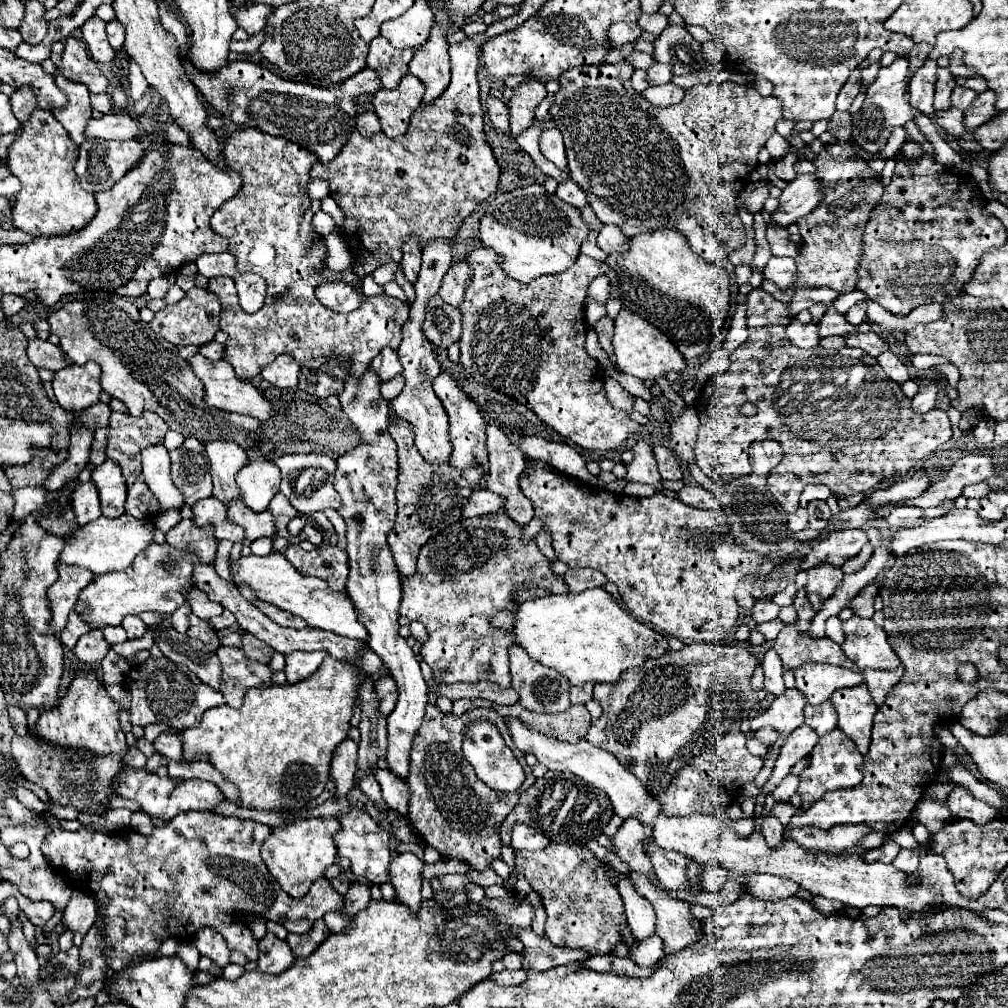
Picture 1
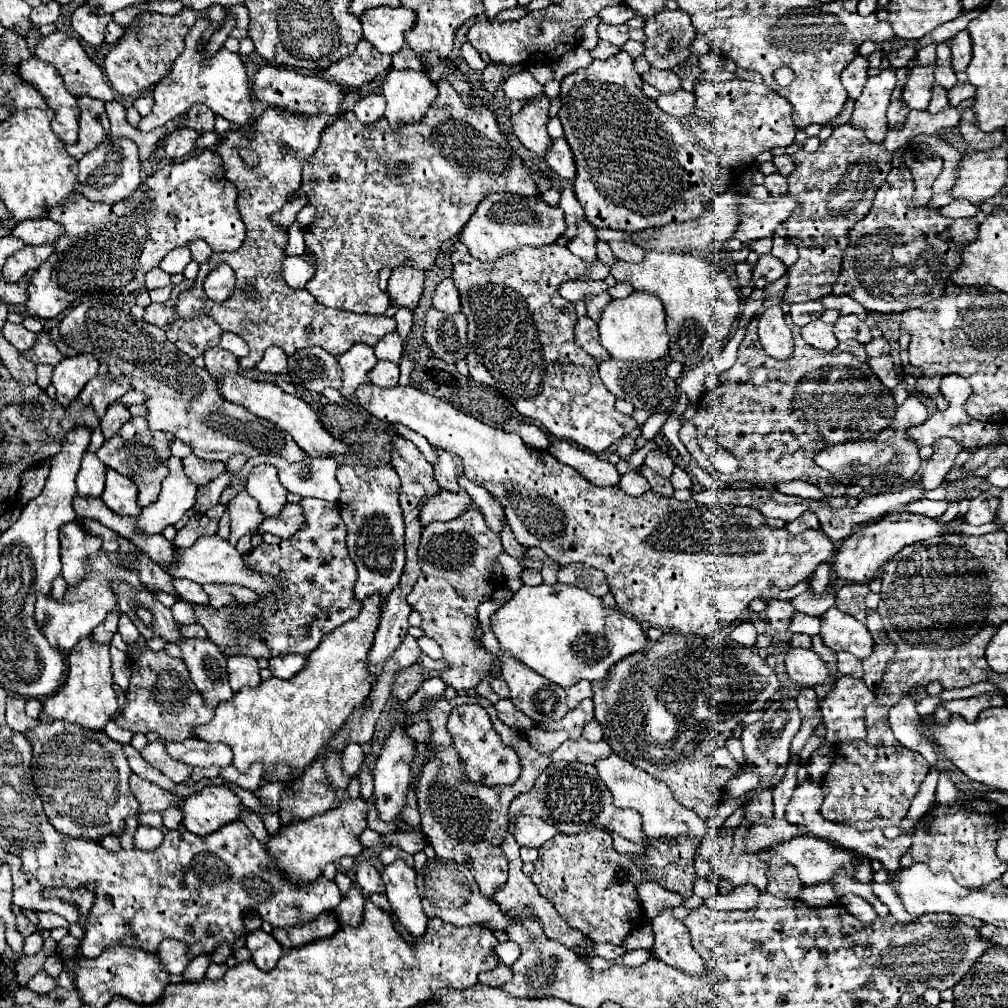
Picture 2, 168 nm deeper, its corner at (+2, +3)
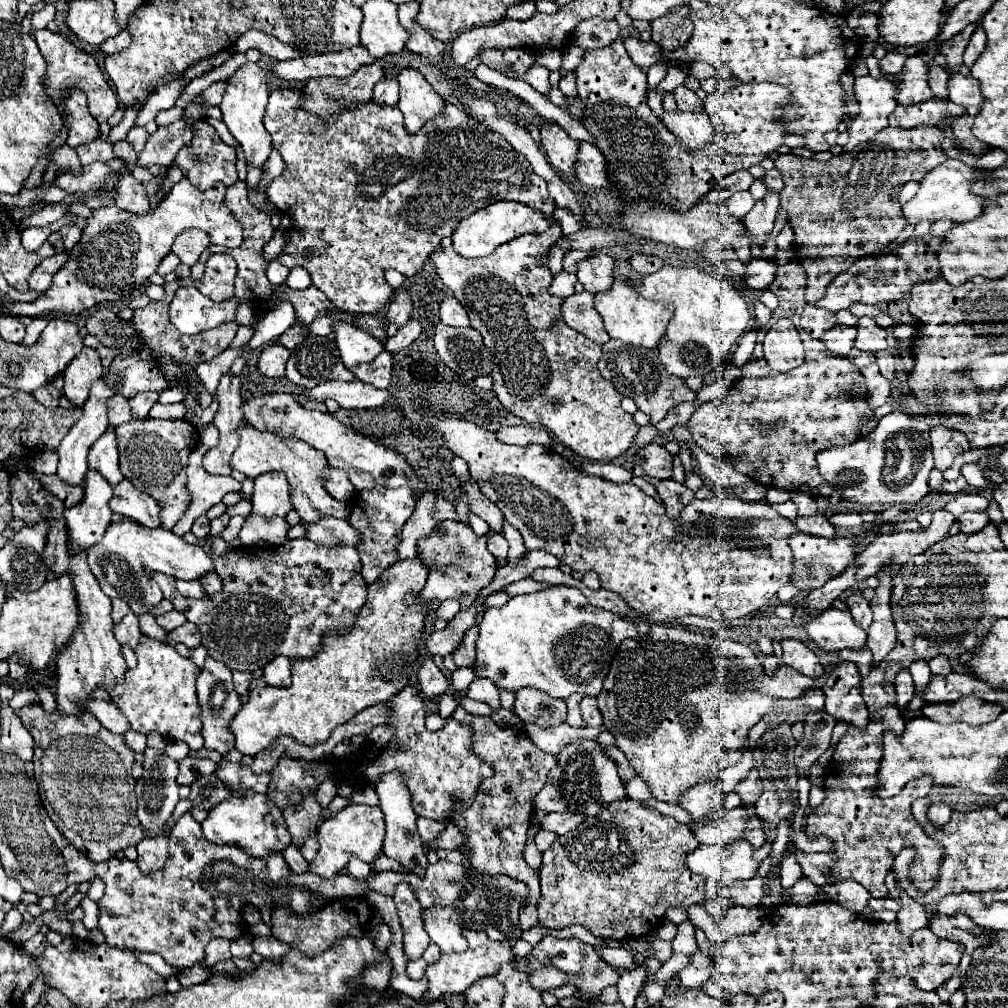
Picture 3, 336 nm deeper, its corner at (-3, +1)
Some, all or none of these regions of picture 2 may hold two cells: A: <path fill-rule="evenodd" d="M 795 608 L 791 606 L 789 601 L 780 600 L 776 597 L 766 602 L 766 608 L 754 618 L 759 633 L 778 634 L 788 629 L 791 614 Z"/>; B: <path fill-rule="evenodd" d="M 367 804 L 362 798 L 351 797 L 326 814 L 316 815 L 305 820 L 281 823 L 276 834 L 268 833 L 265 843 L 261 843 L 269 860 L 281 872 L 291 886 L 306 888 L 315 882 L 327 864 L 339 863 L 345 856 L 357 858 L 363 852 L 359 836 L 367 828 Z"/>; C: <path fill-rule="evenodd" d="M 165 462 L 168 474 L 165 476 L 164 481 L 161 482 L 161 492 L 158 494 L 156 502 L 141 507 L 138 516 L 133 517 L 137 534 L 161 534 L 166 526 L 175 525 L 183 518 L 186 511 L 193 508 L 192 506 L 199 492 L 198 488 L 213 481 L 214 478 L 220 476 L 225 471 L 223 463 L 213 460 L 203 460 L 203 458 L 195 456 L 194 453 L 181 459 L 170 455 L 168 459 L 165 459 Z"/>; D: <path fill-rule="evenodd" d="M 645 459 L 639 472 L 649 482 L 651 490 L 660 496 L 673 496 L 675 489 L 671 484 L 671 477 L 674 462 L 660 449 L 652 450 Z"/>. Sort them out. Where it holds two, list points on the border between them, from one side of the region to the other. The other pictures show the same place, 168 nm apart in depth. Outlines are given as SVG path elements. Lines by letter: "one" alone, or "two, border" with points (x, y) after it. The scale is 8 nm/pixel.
A: one
B: one
C: two, border (181, 459), (180, 463), (183, 472), (198, 487)
D: two, border (644, 465), (657, 473), (670, 479)

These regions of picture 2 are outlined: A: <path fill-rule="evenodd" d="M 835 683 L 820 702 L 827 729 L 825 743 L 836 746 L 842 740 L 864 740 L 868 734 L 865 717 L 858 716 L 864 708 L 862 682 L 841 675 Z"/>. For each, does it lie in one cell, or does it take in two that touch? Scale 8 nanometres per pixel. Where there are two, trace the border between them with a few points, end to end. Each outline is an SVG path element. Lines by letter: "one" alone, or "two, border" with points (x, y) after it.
A: one

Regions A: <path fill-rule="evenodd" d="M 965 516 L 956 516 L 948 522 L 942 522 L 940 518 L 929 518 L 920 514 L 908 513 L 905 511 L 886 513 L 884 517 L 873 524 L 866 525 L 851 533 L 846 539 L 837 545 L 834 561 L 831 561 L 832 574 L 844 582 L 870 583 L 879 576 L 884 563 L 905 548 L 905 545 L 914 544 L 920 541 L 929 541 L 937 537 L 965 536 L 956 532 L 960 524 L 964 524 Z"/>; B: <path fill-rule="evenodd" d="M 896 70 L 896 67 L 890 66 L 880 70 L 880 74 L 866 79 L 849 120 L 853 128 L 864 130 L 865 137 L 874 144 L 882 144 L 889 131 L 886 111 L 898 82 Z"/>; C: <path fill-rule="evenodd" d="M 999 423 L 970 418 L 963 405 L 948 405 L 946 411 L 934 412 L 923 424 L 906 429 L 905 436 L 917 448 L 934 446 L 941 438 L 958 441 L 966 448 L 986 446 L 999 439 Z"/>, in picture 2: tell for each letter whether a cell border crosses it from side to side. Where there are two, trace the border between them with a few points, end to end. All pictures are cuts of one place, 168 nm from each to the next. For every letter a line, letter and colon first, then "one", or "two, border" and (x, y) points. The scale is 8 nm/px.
A: one
B: one
C: one

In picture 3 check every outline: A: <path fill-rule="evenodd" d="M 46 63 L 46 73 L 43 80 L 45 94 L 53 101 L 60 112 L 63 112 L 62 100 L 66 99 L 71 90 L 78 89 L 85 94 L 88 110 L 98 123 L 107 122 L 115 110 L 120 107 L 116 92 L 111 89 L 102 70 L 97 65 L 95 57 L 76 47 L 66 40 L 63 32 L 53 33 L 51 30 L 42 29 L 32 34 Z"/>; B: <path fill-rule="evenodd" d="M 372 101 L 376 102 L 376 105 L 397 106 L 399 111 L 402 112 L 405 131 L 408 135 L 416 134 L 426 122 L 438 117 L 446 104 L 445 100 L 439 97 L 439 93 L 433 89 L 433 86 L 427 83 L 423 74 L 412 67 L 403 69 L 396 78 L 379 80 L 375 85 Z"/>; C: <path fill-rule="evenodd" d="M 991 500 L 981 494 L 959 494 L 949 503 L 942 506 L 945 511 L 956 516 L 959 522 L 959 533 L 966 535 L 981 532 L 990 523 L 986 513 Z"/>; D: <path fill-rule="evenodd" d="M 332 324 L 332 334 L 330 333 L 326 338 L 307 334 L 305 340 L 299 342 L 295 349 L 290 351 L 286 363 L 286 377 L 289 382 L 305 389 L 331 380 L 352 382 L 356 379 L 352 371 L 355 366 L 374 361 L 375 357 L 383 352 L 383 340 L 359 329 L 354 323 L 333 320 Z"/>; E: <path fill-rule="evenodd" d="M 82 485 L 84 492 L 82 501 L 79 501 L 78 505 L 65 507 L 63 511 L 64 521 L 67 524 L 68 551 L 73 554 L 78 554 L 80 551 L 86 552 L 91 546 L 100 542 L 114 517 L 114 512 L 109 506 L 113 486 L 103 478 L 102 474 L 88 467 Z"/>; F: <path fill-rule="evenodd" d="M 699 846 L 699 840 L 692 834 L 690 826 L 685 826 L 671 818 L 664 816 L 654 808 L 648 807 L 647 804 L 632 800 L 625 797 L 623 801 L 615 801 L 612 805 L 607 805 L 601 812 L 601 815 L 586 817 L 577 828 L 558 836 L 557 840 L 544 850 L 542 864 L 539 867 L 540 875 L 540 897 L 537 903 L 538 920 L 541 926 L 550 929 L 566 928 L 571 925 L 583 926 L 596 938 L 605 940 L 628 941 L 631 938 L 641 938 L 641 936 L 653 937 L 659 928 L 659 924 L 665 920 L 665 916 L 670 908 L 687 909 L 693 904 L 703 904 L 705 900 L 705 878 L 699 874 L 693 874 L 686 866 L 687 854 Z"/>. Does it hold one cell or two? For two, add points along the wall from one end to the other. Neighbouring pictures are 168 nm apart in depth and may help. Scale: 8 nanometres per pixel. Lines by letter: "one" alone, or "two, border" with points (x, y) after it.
A: one
B: two, border (396, 77), (398, 86), (396, 105)
C: two, border (985, 512), (965, 511), (956, 517)
D: two, border (333, 334), (340, 360), (351, 371)
E: one
F: one

